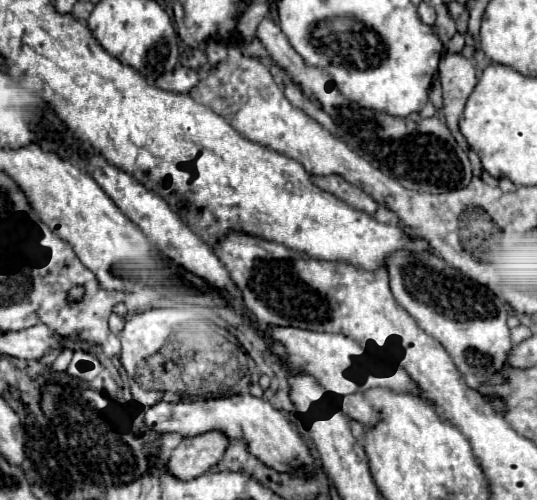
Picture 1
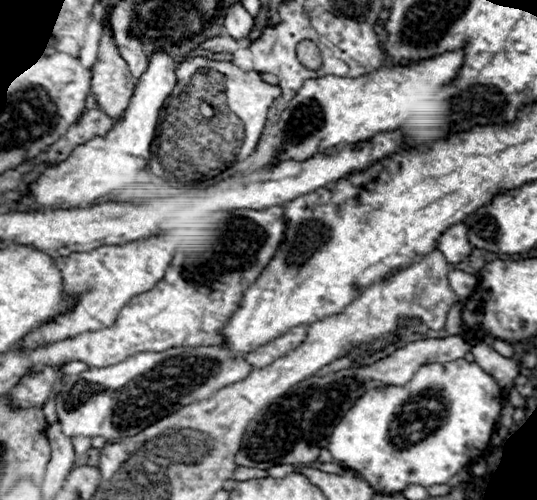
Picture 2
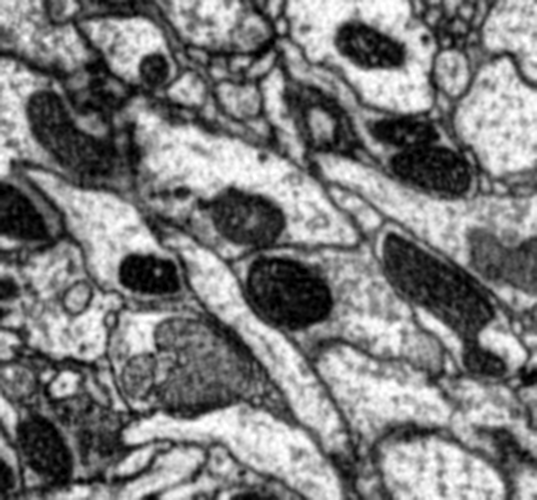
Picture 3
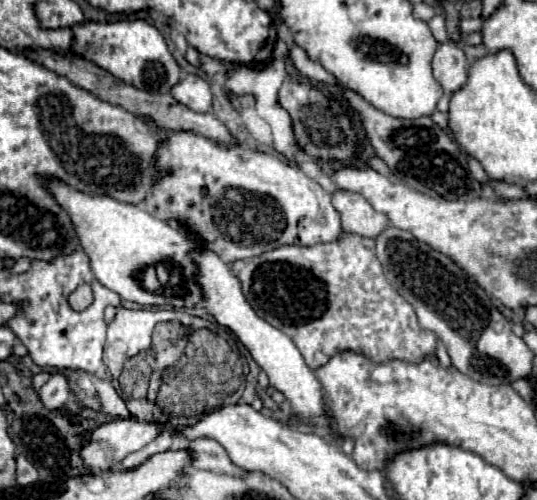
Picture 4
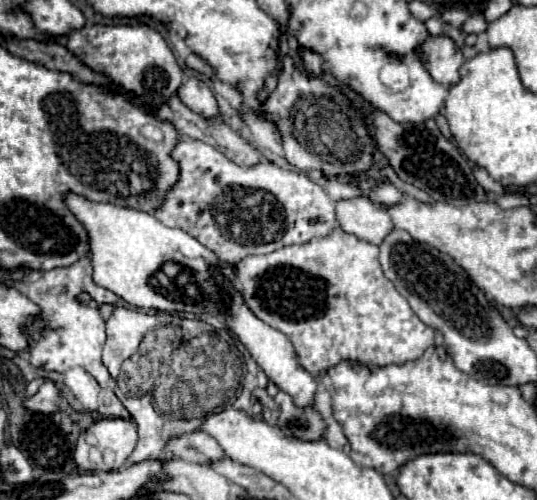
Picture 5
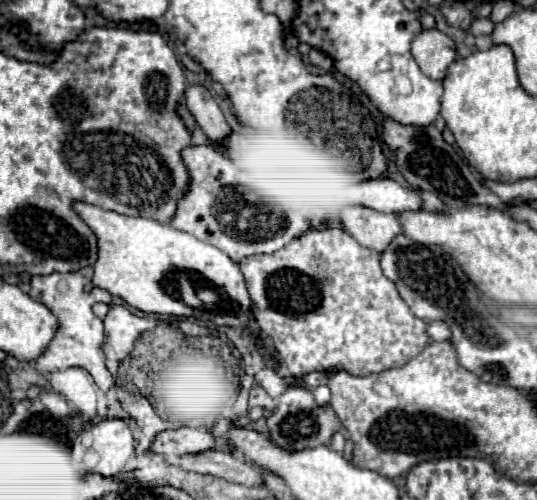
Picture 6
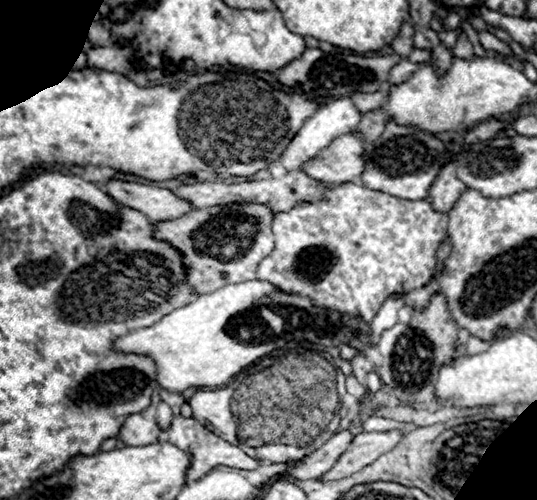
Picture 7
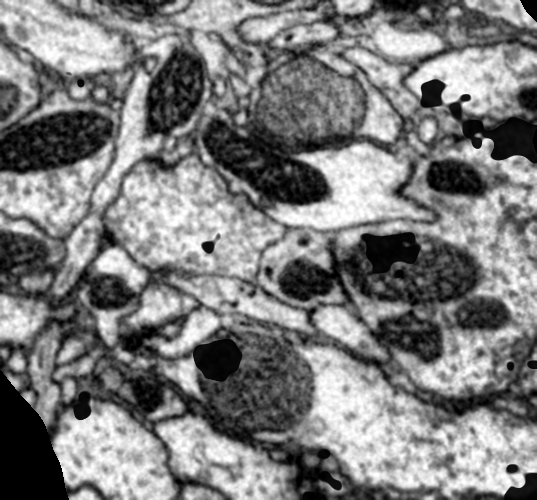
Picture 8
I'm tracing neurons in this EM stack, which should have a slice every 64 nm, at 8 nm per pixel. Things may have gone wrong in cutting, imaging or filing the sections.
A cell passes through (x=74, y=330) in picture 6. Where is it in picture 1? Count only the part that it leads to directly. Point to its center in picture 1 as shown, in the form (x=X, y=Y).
(x=29, y=283)

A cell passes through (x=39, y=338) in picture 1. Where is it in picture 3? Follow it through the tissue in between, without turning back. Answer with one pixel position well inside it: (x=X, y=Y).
(x=0, y=345)

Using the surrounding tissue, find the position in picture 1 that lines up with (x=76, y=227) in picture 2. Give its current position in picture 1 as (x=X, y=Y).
(x=330, y=434)

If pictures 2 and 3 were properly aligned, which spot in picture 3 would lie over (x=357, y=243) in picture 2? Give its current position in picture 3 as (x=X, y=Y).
(x=225, y=173)

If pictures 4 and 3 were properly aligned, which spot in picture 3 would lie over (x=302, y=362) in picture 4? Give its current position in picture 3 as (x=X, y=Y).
(x=302, y=362)

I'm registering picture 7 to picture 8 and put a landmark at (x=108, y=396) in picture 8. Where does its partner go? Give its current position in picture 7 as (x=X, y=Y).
(x=366, y=56)

